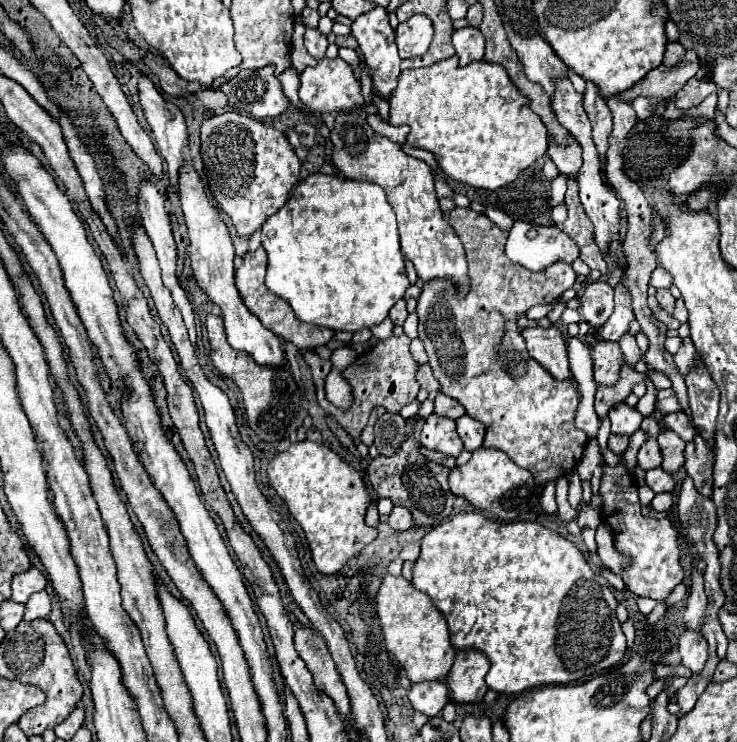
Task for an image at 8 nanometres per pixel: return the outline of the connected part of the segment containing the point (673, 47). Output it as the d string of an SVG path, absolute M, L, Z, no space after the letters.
M680 41L668 43L666 53L664 53L664 65L668 65L668 67L678 65L684 59L684 53L686 53L686 49L684 49L684 45Z

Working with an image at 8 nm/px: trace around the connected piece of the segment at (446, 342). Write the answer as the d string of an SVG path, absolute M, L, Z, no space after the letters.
M454 207L452 211L446 211L444 217L454 227L466 249L470 291L466 295L460 295L454 283L450 283L448 279L432 279L422 287L416 307L420 319L418 339L424 343L428 363L434 371L434 377L442 385L440 391L462 403L468 417L486 425L484 447L504 451L516 465L528 469L538 485L556 481L558 477L568 475L576 467L576 461L580 461L588 441L586 433L574 425L580 395L572 379L554 379L540 363L536 363L528 355L524 337L520 335L516 325L516 315L526 313L534 305L556 303L562 293L572 287L572 283L576 281L576 273L568 263L562 261L548 265L538 273L528 271L518 263L512 263L504 253L508 231L500 229L486 215L476 213L470 207Z

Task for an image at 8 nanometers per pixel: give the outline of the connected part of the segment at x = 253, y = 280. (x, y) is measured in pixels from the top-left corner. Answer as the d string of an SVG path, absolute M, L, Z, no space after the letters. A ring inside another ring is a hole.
M264 247L252 251L252 253L246 253L244 255L244 263L242 267L236 269L236 287L240 291L240 297L244 299L246 307L262 321L262 325L266 325L274 335L282 337L284 341L290 341L294 343L298 349L316 349L320 345L326 345L332 337L334 337L334 331L328 329L328 327L318 327L318 325L308 325L304 321L300 321L292 307L278 295L270 293L264 285L264 277L266 277L266 265L268 265L268 257L266 257L266 251Z

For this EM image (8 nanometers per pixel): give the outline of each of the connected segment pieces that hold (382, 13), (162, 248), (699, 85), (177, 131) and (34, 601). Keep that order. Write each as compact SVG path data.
M374 7L372 11L360 15L354 23L352 23L352 35L358 41L366 65L370 69L370 77L372 77L372 93L382 97L382 99L390 99L392 91L398 85L398 75L400 75L400 57L398 57L398 49L394 43L394 29L388 23L388 13L384 7Z
M142 181L142 187L140 187L140 197L138 197L138 205L140 205L140 213L142 213L142 221L144 221L144 229L156 249L156 255L158 255L158 261L160 261L160 269L162 269L162 279L164 279L164 285L172 291L172 297L174 297L174 303L176 307L180 309L182 313L182 319L188 327L188 333L190 333L190 341L196 345L196 325L194 325L194 313L192 313L192 305L186 297L186 291L180 287L178 283L178 277L176 277L176 265L178 265L178 251L176 251L176 241L174 241L174 235L172 235L172 225L170 225L170 215L168 211L164 209L164 199L162 195L158 193L158 189L154 187L152 181Z
M696 77L694 79L690 79L688 83L686 83L686 87L682 87L680 91L678 91L678 95L674 97L674 105L678 107L678 109L692 109L692 107L696 107L700 101L704 101L710 93L718 93L718 85L714 85L712 81L698 81Z
M140 73L140 77L138 77L138 95L140 95L140 105L142 105L142 109L144 109L146 121L148 121L150 129L152 129L152 137L154 137L154 141L156 141L156 147L158 147L160 155L162 155L164 161L166 161L166 171L168 171L170 183L172 183L172 185L178 185L178 171L180 171L182 161L184 161L184 157L182 157L182 147L184 147L184 143L186 143L186 139L188 139L184 115L182 115L182 111L180 111L174 103L166 101L166 99L158 93L156 85L152 83L152 79L150 79L148 75L144 75L144 73Z
M46 591L34 593L30 597L30 601L26 603L26 613L24 619L26 621L34 621L34 619L46 619L52 611L52 603L50 603L50 595Z

